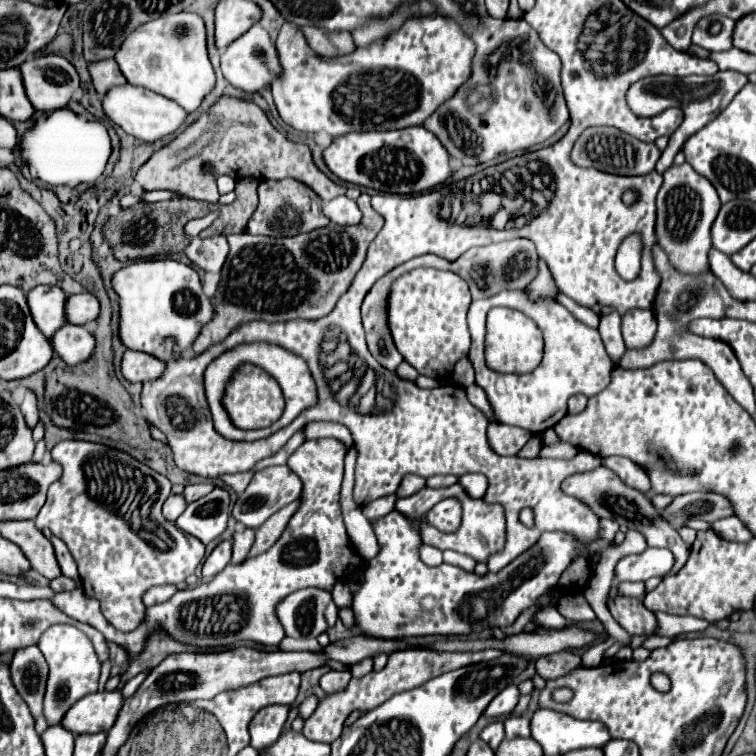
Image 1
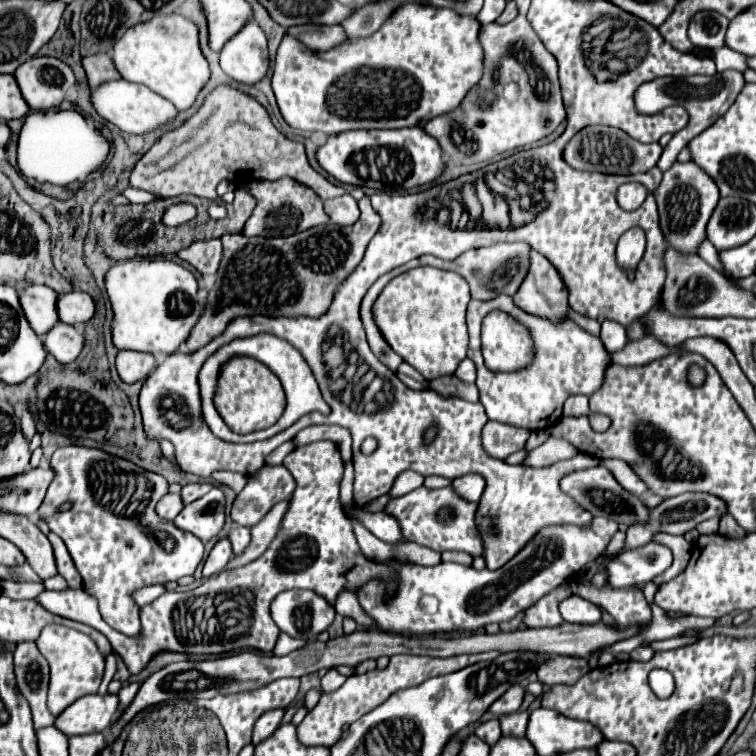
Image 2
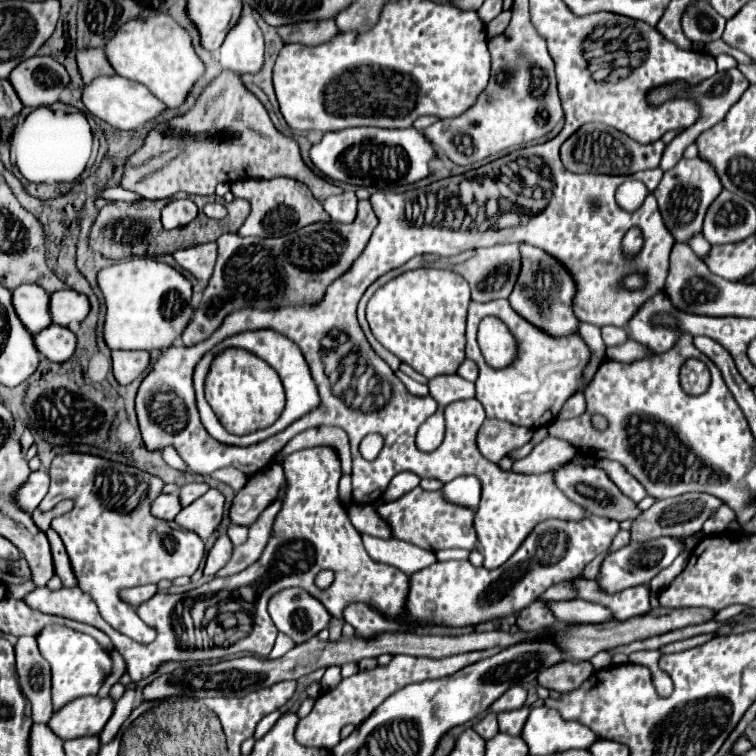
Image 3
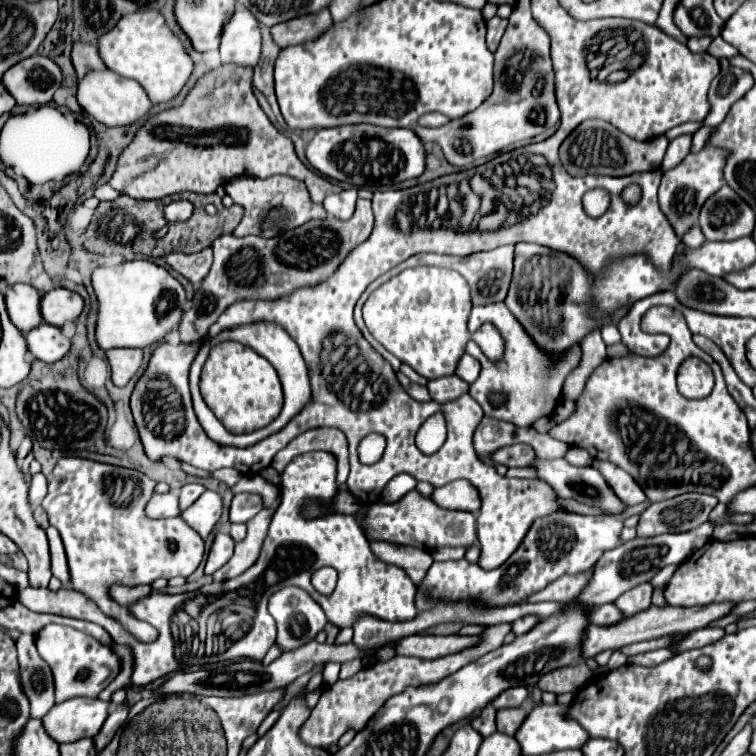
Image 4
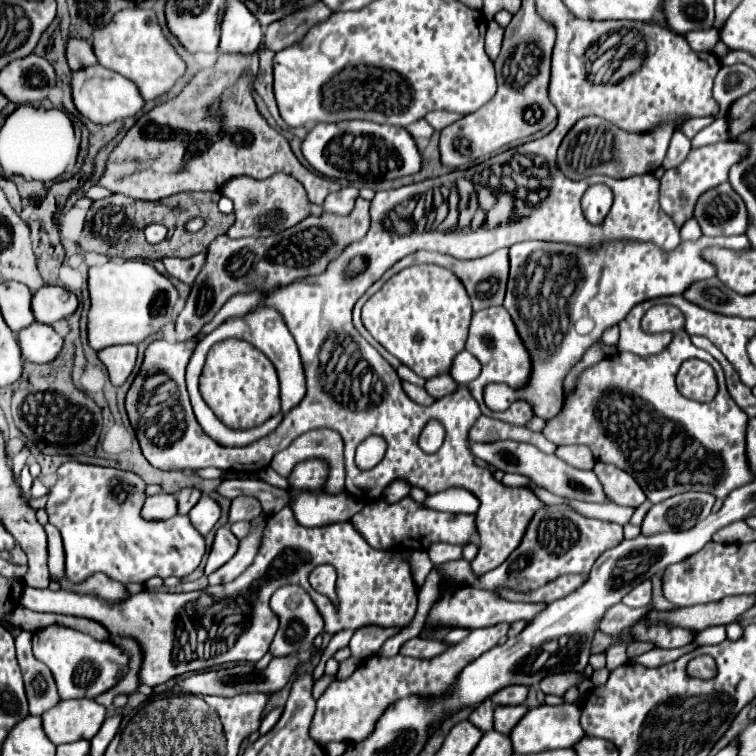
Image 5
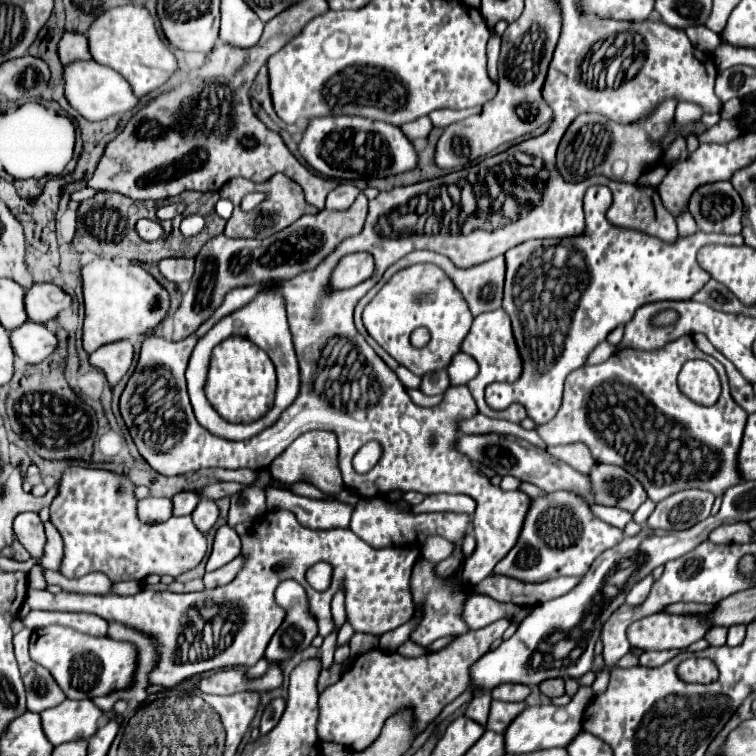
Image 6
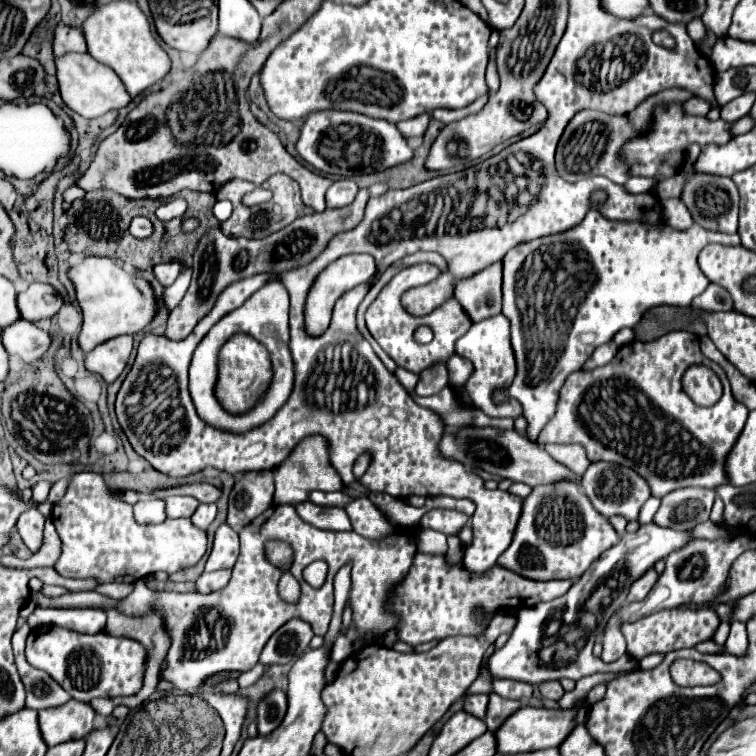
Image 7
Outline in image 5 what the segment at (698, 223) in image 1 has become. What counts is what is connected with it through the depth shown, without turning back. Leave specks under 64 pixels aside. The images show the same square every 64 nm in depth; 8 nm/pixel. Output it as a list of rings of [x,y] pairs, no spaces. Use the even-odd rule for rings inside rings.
[[[718,142],[690,150],[688,158],[680,166],[664,172],[664,176],[660,178],[660,206],[678,228],[682,228],[690,218],[694,218],[696,200],[704,192],[708,192],[708,188],[716,188],[728,180],[730,166],[736,164],[744,156],[744,152],[746,146],[740,142]]]

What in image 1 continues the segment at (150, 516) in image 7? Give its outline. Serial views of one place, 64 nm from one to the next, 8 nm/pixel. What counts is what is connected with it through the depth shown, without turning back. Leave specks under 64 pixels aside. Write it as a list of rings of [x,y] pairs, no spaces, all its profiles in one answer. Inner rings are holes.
[[[172,494],[166,502],[164,502],[164,508],[162,508],[162,514],[168,518],[168,520],[176,520],[184,510],[186,510],[186,500],[184,500],[184,496],[180,496],[180,494]]]

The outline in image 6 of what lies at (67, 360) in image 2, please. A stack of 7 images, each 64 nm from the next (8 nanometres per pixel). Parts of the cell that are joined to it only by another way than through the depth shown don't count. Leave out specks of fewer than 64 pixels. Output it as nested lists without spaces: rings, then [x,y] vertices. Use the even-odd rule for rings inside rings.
[[[30,320],[10,332],[10,342],[16,356],[20,356],[20,360],[28,364],[38,364],[40,360],[46,360],[58,346],[58,338],[52,330]]]

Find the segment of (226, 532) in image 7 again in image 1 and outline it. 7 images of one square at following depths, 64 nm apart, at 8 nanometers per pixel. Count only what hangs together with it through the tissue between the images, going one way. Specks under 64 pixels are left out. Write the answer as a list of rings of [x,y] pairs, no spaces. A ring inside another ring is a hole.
[[[228,540],[220,542],[212,550],[212,554],[206,558],[206,562],[202,566],[202,576],[208,580],[208,578],[216,576],[218,572],[222,572],[230,564],[230,556],[232,556],[232,542],[228,542]]]

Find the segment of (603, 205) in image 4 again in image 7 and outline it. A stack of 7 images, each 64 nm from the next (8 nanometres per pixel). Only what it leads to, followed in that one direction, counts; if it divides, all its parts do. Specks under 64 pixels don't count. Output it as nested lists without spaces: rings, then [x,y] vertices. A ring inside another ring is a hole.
[[[592,196],[592,208],[586,218],[572,230],[538,238],[532,242],[518,244],[504,256],[504,302],[502,314],[512,324],[512,348],[518,364],[514,382],[508,388],[493,392],[496,403],[516,398],[524,408],[524,418],[528,420],[526,436],[530,440],[538,438],[538,432],[554,416],[556,404],[560,398],[560,388],[570,372],[576,372],[584,366],[596,346],[608,342],[620,328],[634,328],[640,322],[640,316],[654,306],[672,304],[688,306],[710,280],[698,270],[698,252],[712,242],[738,246],[738,234],[710,232],[694,224],[686,232],[678,232],[670,226],[652,228],[640,222],[612,222],[604,218],[598,210],[600,200]]]

